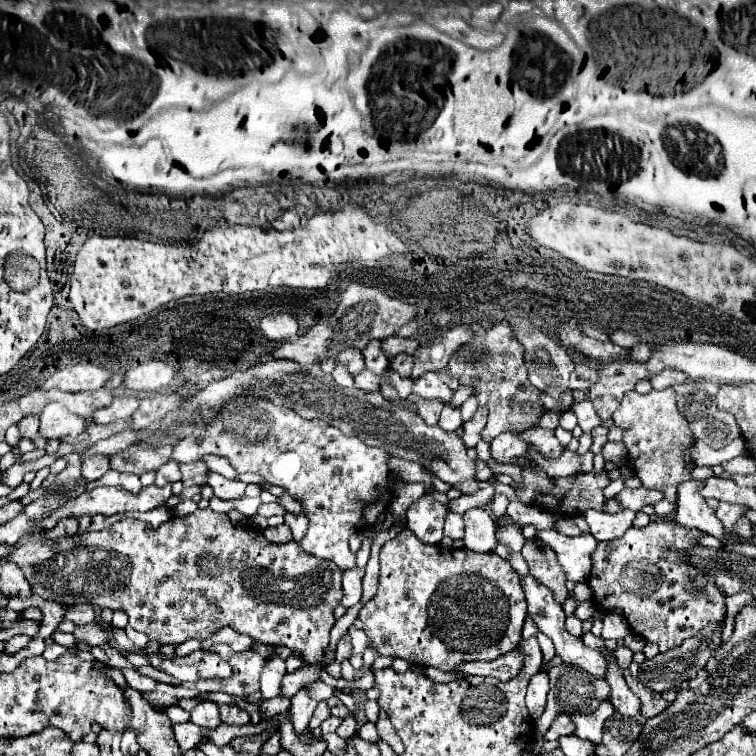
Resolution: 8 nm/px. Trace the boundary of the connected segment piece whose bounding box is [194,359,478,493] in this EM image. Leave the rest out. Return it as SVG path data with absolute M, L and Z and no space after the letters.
M270 359L258 363L250 369L240 369L222 381L210 383L198 391L194 427L208 427L212 419L222 411L224 403L232 397L254 397L268 399L274 405L294 409L304 419L326 419L332 427L338 427L346 435L358 435L370 447L380 447L394 457L426 465L438 479L452 483L464 493L476 491L476 467L474 459L466 455L466 445L456 433L442 431L440 427L430 427L420 415L406 411L402 407L390 405L380 393L366 393L360 389L344 389L334 383L334 379L322 373L320 365L302 367L290 359Z

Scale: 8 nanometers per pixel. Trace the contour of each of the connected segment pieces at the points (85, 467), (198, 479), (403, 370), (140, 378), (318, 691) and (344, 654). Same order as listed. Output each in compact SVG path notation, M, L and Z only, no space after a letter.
M92 455L84 459L82 463L82 477L88 481L100 479L110 469L110 457L108 455Z
M192 461L192 463L180 465L180 471L182 471L184 487L190 487L190 485L202 485L206 481L208 467L204 461Z
M398 355L398 357L394 357L394 359L390 361L390 367L392 367L398 375L402 375L402 377L408 377L408 375L412 373L412 365L414 365L414 361L412 361L410 355Z
M150 360L126 371L124 383L132 391L158 391L176 378L178 369L164 361Z
M314 681L312 685L308 685L308 689L310 689L310 695L314 695L318 701L326 701L330 695L334 695L334 687L324 685L322 681Z
M346 633L340 637L340 641L336 645L336 661L344 663L348 659L348 655L350 655L350 635Z

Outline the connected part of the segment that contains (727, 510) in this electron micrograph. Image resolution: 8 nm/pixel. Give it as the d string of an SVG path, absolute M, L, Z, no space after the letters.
M720 503L718 505L718 509L716 509L716 515L718 515L718 519L722 521L722 525L724 525L724 529L728 531L732 531L734 529L734 523L742 517L742 511L744 511L746 507L742 507L742 505L730 505L730 503Z

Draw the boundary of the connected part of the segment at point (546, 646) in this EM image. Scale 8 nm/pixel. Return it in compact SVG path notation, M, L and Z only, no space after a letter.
M538 631L538 633L536 633L536 637L538 637L538 643L540 643L542 655L544 655L544 663L552 661L552 657L556 655L556 651L554 651L554 645L552 645L552 639L550 639L550 637L546 637L542 631Z

